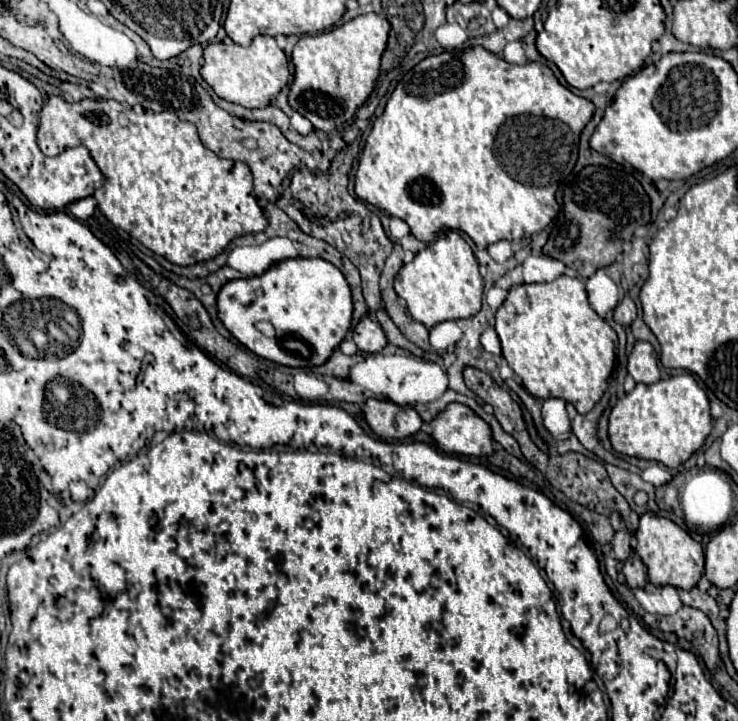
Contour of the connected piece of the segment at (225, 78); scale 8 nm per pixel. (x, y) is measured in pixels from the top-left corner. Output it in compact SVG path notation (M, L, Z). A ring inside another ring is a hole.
M255 36L251 46L239 46L235 42L209 44L203 50L205 64L201 68L203 80L213 88L213 92L233 104L245 108L265 108L287 84L289 84L289 66L285 52L277 46L273 36Z

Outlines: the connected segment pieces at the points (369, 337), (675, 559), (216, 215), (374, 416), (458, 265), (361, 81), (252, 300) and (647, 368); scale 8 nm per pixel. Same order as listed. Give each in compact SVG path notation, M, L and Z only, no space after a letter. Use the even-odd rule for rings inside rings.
M365 316L353 328L353 342L359 346L361 352L373 354L373 352L381 352L385 348L387 338L385 338L385 332L381 330L381 326L377 322L373 322L369 316Z
M645 512L639 520L639 528L635 532L637 546L635 552L647 566L649 582L655 586L675 586L681 590L691 590L697 586L703 576L703 546L695 542L681 526L677 526L669 518L661 518L653 512Z
M51 96L41 110L37 140L45 156L57 156L75 146L89 148L97 166L107 176L105 186L93 194L103 216L113 226L137 238L145 248L177 266L207 262L219 256L237 236L257 234L267 228L265 212L257 204L257 198L253 198L251 170L243 162L221 158L205 148L195 126L179 120L175 112L135 114L131 108L125 108L115 100L81 100L69 104L61 96Z
M369 398L363 414L371 430L385 440L403 440L421 430L421 416L411 406L397 406L393 402Z
M451 230L417 252L415 258L399 270L395 278L395 292L407 302L411 316L431 328L445 320L475 316L481 310L483 278L471 246L457 230Z
M371 12L361 14L329 32L301 36L291 56L295 64L295 80L291 84L289 104L309 118L315 130L331 132L349 122L375 88L389 32L389 20L383 14Z
M293 258L283 260L279 264L273 264L265 274L253 276L253 278L239 278L233 282L227 282L219 296L217 296L217 308L219 318L225 324L225 328L251 352L257 356L291 366L291 368L313 368L325 364L333 352L343 342L347 330L351 328L351 316L353 316L353 302L351 302L351 290L341 274L339 268L335 268L331 262L323 258ZM257 322L271 322L277 330L273 338L267 338L263 332L255 328Z
M635 342L633 352L629 356L629 374L635 378L635 382L653 384L659 380L659 366L657 366L657 354L649 342Z

